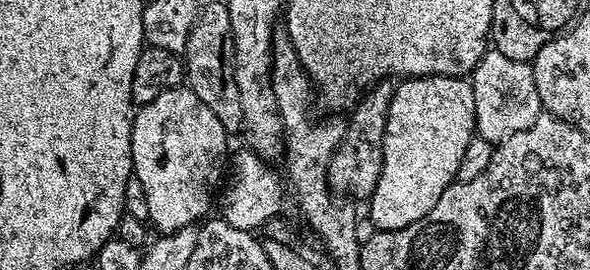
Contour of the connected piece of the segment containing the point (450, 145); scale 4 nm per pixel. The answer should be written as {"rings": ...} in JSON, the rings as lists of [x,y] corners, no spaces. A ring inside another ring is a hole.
{"rings":[[[424,74],[422,78],[404,77],[395,87],[387,113],[387,134],[383,137],[383,167],[377,188],[369,199],[371,222],[375,230],[396,230],[421,220],[441,200],[441,192],[456,181],[451,170],[459,170],[461,156],[469,148],[475,128],[473,88],[466,77]]]}

